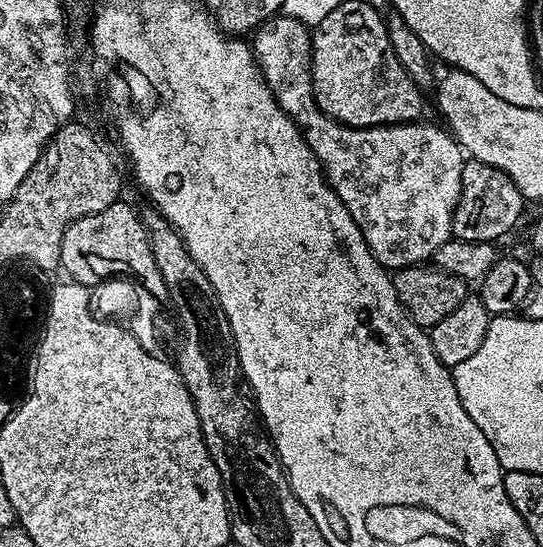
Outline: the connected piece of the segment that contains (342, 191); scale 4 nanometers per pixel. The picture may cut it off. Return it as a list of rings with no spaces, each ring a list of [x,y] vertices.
[[[275,17],[257,28],[253,36],[254,57],[266,84],[274,94],[274,100],[280,105],[280,109],[284,109],[284,113],[293,117],[295,123],[302,128],[302,135],[310,146],[311,155],[318,159],[336,197],[344,201],[348,213],[352,213],[352,217],[358,222],[360,233],[364,233],[364,241],[368,241],[376,261],[380,261],[387,269],[425,264],[437,253],[440,245],[447,243],[454,234],[454,210],[462,195],[464,162],[464,152],[459,147],[458,140],[441,126],[421,127],[423,124],[418,121],[381,127],[346,127],[343,123],[331,119],[320,110],[314,97],[310,82],[311,51],[298,47],[298,43],[294,43],[294,37],[290,41],[290,33],[307,30],[306,24],[300,21]]]

